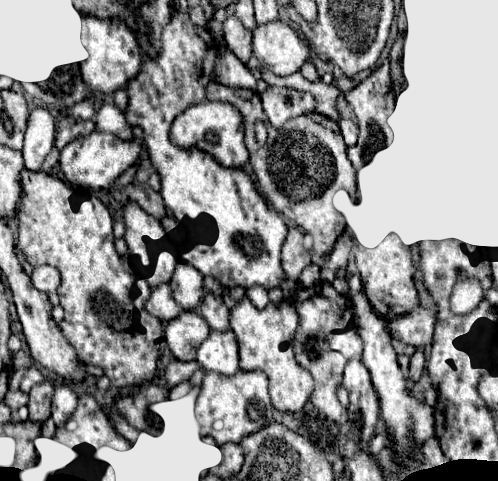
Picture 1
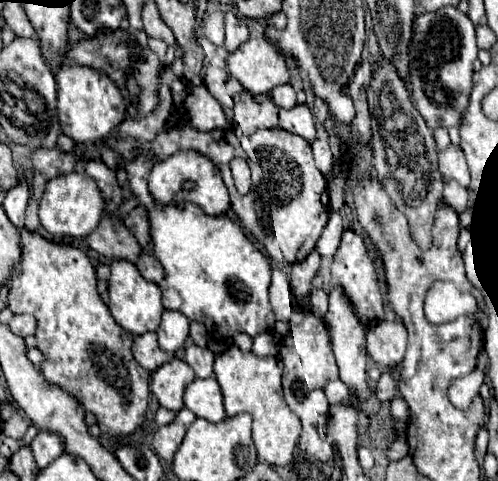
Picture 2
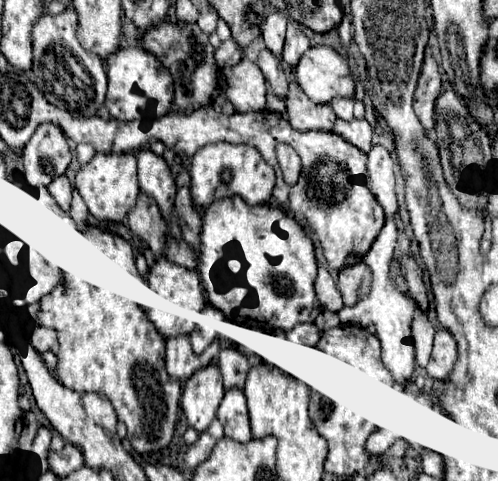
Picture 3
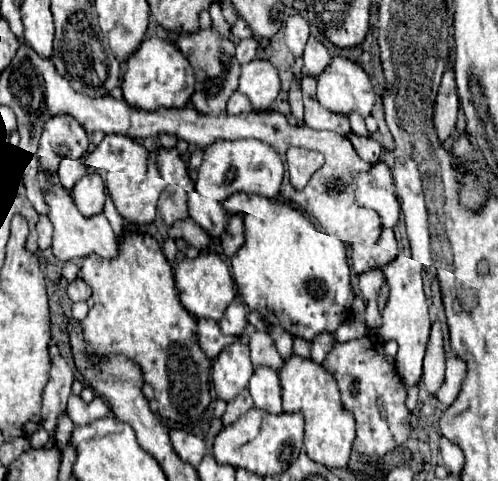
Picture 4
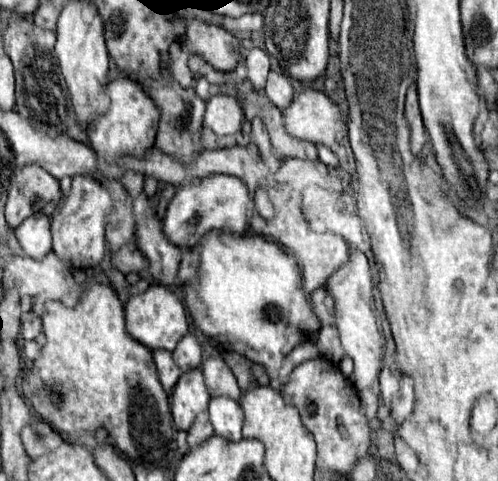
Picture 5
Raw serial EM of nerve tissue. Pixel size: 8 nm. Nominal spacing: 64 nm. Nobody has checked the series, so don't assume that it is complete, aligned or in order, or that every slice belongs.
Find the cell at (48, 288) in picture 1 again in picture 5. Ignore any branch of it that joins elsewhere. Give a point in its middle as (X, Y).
(31, 323)

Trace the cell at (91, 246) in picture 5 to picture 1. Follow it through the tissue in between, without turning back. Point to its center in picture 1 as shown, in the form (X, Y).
(94, 161)

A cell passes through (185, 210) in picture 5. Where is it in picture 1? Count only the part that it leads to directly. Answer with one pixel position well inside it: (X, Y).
(215, 127)

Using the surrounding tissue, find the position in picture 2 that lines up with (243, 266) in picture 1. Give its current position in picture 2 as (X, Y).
(228, 312)

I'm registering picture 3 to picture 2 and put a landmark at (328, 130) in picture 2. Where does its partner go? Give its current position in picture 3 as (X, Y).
(388, 135)

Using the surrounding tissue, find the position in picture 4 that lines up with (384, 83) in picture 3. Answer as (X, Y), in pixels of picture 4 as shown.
(398, 100)

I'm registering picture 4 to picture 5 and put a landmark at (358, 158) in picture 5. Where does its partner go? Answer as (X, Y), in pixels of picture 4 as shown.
(391, 132)

